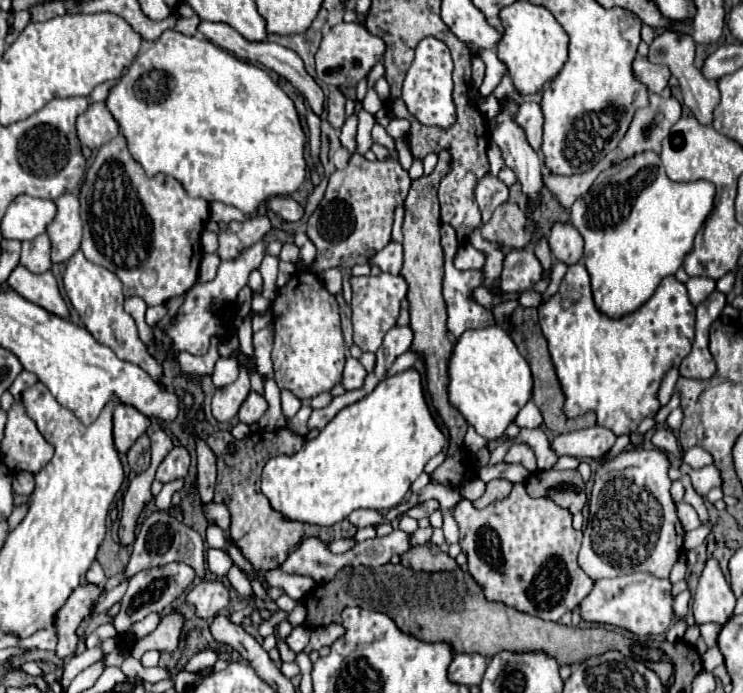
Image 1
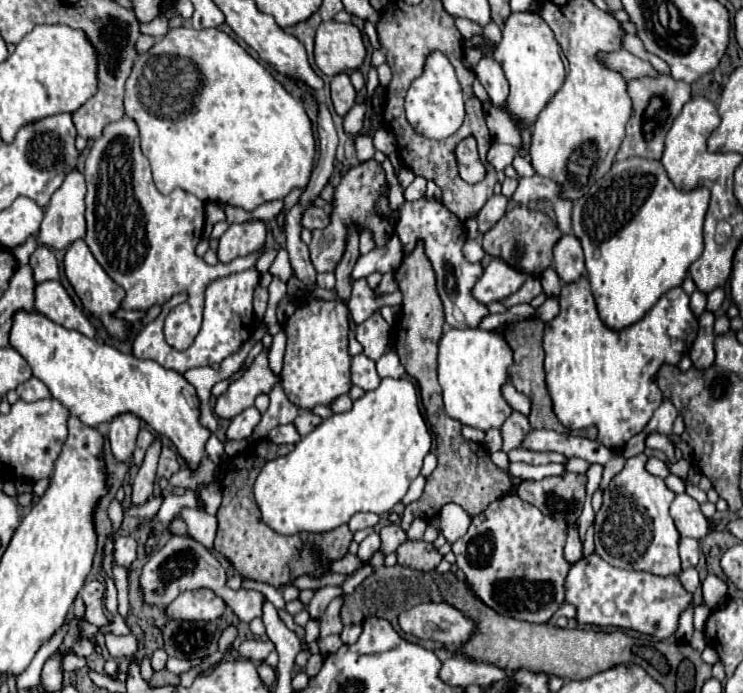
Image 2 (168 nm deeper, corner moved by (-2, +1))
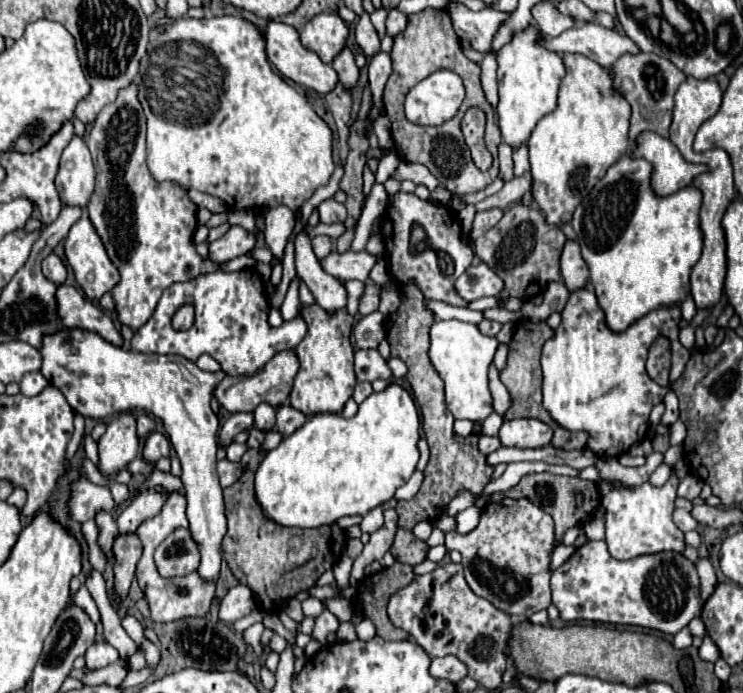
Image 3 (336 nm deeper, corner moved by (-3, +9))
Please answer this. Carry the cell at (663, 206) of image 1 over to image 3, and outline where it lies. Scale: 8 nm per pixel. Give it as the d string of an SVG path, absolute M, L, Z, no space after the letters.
M626 153L594 185L572 217L576 241L580 243L582 257L590 269L590 283L594 285L598 305L606 315L606 325L614 333L622 333L640 317L658 307L680 307L690 291L690 271L702 253L702 231L698 229L702 193L690 185L668 197L658 197L650 187L650 175L652 167L648 161L632 159Z

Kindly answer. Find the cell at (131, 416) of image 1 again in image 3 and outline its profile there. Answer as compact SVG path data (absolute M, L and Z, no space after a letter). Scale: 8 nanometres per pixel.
M122 413L98 441L98 471L102 477L118 475L138 455L138 449L136 419L130 413Z

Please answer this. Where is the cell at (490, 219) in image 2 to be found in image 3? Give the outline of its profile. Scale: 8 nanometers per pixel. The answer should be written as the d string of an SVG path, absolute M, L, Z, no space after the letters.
M490 209L490 211L476 213L476 219L474 219L474 225L470 231L470 239L476 241L480 235L484 235L488 229L492 229L502 219L502 213L504 213L502 209Z

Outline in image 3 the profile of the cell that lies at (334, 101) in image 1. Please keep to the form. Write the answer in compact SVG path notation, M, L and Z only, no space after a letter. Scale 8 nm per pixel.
M344 47L344 49L334 57L332 67L334 67L334 71L338 73L340 83L342 83L346 89L350 89L350 87L358 81L358 67L356 67L356 63L354 63L354 53L352 53L348 47Z

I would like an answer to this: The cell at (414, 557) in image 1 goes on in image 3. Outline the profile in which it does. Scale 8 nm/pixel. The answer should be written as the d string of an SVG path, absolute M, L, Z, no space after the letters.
M398 529L390 553L394 555L396 561L414 567L414 565L418 565L418 563L422 563L422 561L426 559L428 545L426 545L426 541L416 539L416 537L412 535L412 531L408 531L408 529Z

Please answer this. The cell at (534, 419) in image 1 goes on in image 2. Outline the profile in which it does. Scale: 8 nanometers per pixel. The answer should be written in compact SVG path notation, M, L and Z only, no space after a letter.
M511 383L505 385L505 389L503 389L503 397L505 397L507 403L509 403L515 411L519 411L521 415L527 417L527 415L531 413L531 401L529 401L529 397L523 395L523 393L519 393Z

